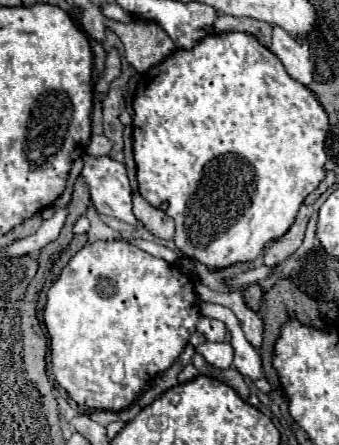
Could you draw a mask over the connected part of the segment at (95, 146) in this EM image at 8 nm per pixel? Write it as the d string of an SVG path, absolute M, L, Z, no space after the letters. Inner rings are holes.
M92 135L90 145L88 145L88 153L90 155L108 155L112 149L112 143L110 139L106 139L104 135Z

